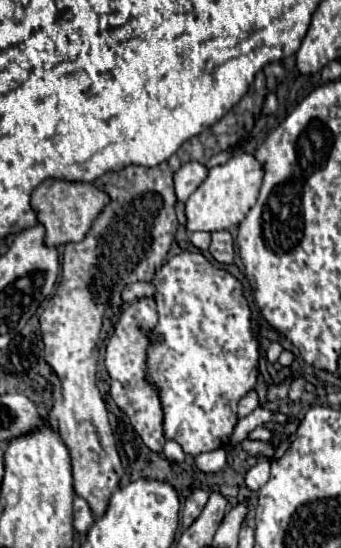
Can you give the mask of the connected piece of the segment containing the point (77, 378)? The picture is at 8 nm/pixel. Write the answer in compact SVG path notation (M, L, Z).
M259 71L255 75L255 83L249 87L247 95L219 121L215 123L209 131L201 133L201 141L187 141L185 147L177 153L181 153L181 157L175 153L169 161L165 161L161 167L139 167L139 165L127 165L121 171L109 171L103 177L99 177L95 181L95 185L99 189L103 189L109 197L111 203L103 209L103 213L97 217L93 229L89 231L89 235L79 241L79 243L67 243L65 251L63 251L63 277L61 283L55 291L55 295L49 299L47 309L43 309L41 317L39 317L39 325L41 325L41 337L43 337L43 345L45 345L45 361L49 363L49 367L53 369L58 384L52 384L52 406L48 410L48 419L53 427L59 431L63 443L67 445L69 453L71 453L71 465L73 465L73 485L75 485L75 493L79 497L83 497L93 515L101 517L107 509L107 501L111 497L111 493L115 493L115 489L119 489L119 481L123 475L123 467L121 467L121 459L117 453L117 445L115 445L115 437L113 431L109 427L109 417L107 417L107 409L105 409L105 401L101 399L101 393L95 385L95 373L97 373L97 343L99 343L99 333L103 327L103 315L109 307L121 307L121 289L129 283L135 281L151 281L157 267L163 265L167 251L171 247L173 241L173 233L177 229L177 219L175 219L175 191L173 191L173 173L177 171L177 167L181 167L187 161L199 161L199 159L209 159L219 151L227 151L229 147L237 145L255 125L257 117L261 115L261 105L265 101L267 89L265 85L257 85L257 83L265 83L265 75Z

